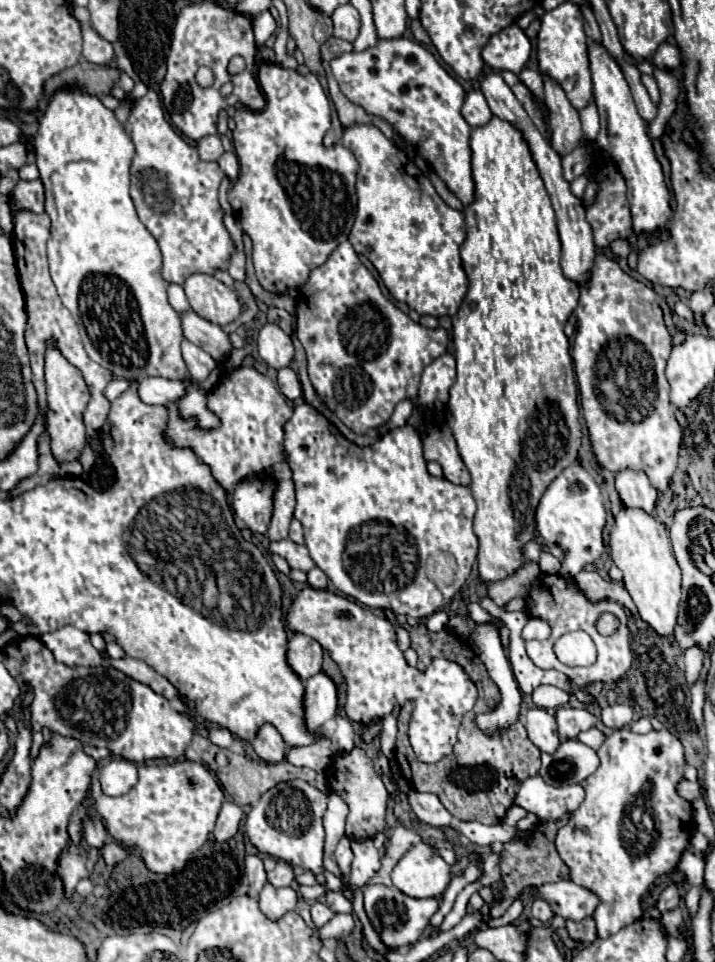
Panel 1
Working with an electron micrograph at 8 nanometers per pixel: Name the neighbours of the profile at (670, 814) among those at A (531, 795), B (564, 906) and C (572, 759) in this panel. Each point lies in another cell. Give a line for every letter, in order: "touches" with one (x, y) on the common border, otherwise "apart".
A: touches (583, 800)
B: touches (589, 891)
C: touches (596, 769)

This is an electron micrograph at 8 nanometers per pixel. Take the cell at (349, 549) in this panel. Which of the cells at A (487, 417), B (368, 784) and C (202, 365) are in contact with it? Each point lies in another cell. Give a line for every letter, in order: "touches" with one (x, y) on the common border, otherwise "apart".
A: touches (473, 525)
B: apart
C: apart

